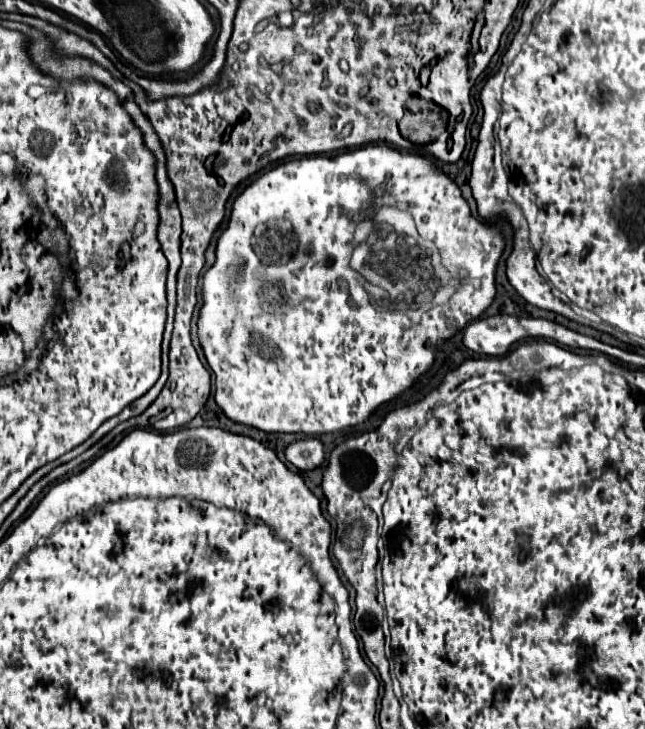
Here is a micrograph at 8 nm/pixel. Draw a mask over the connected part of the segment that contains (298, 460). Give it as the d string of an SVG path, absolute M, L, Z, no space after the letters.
M306 437L306 439L298 439L292 441L286 451L284 451L286 459L296 465L302 471L314 469L324 461L324 447L322 441L316 437Z

